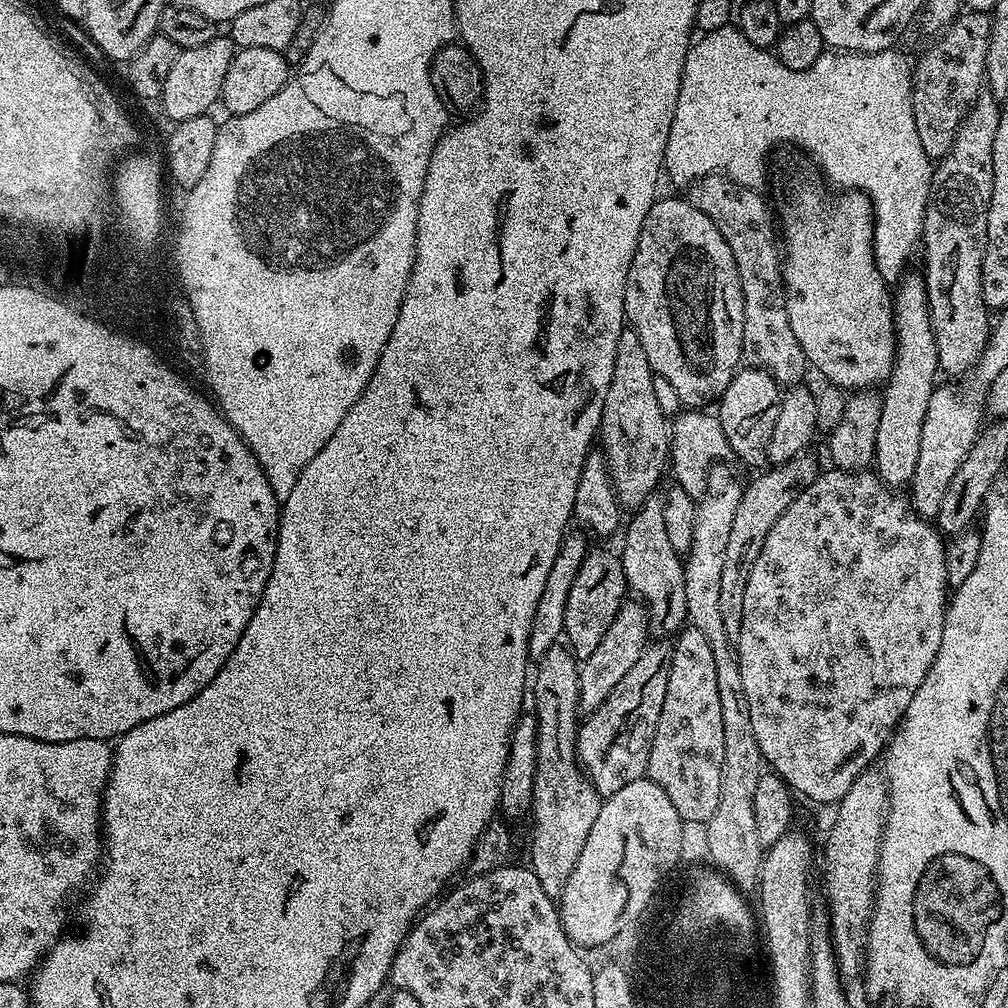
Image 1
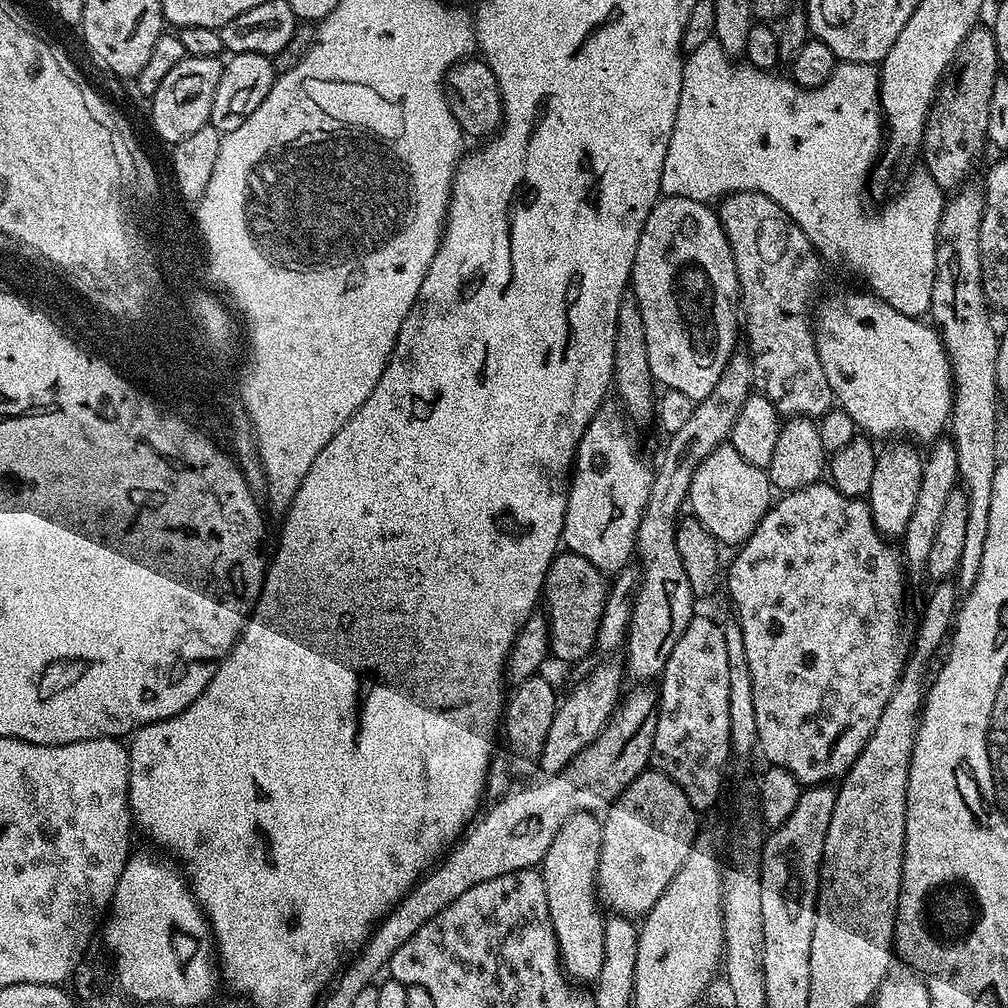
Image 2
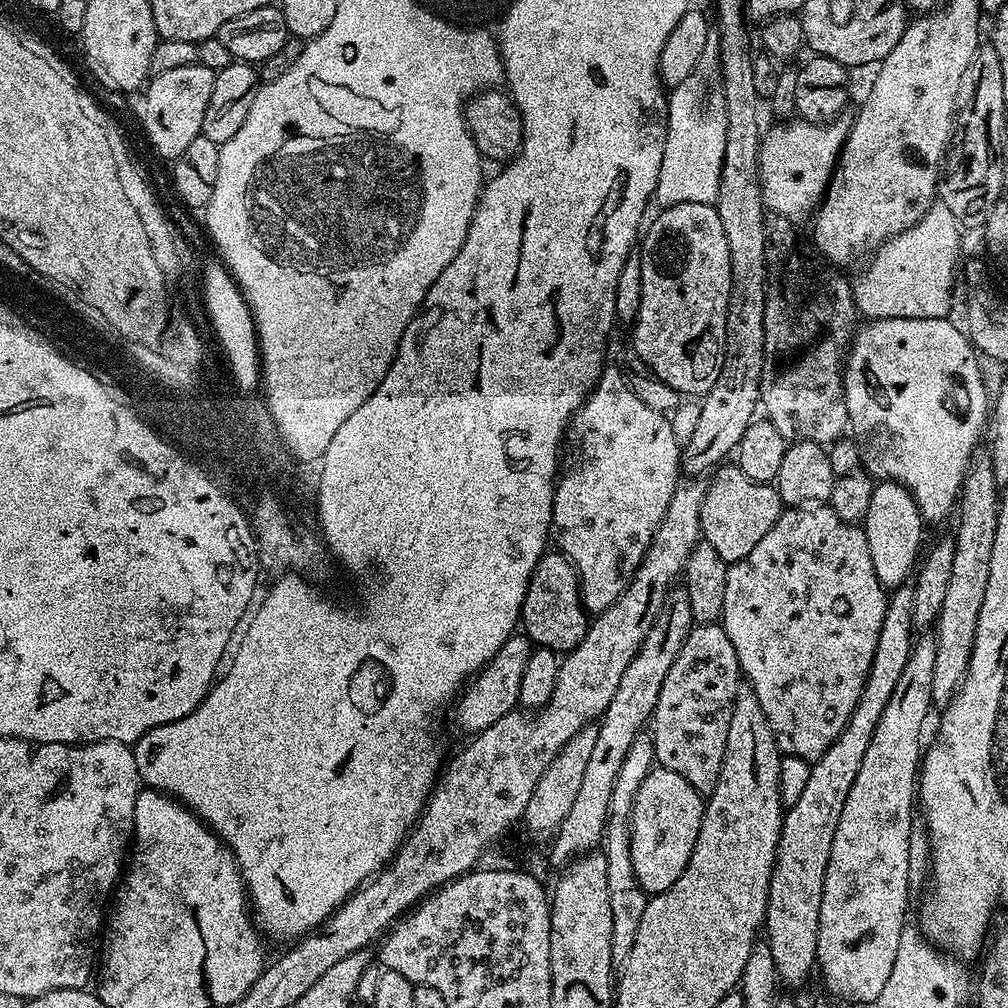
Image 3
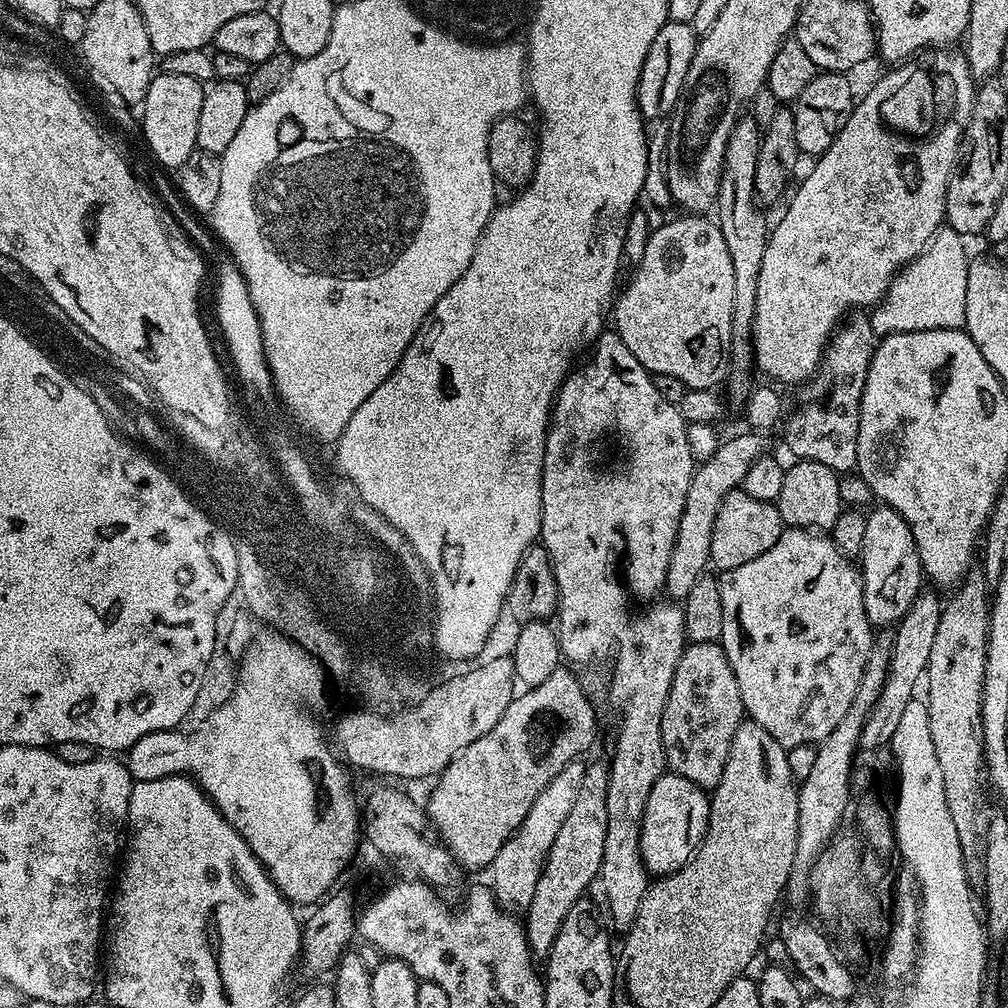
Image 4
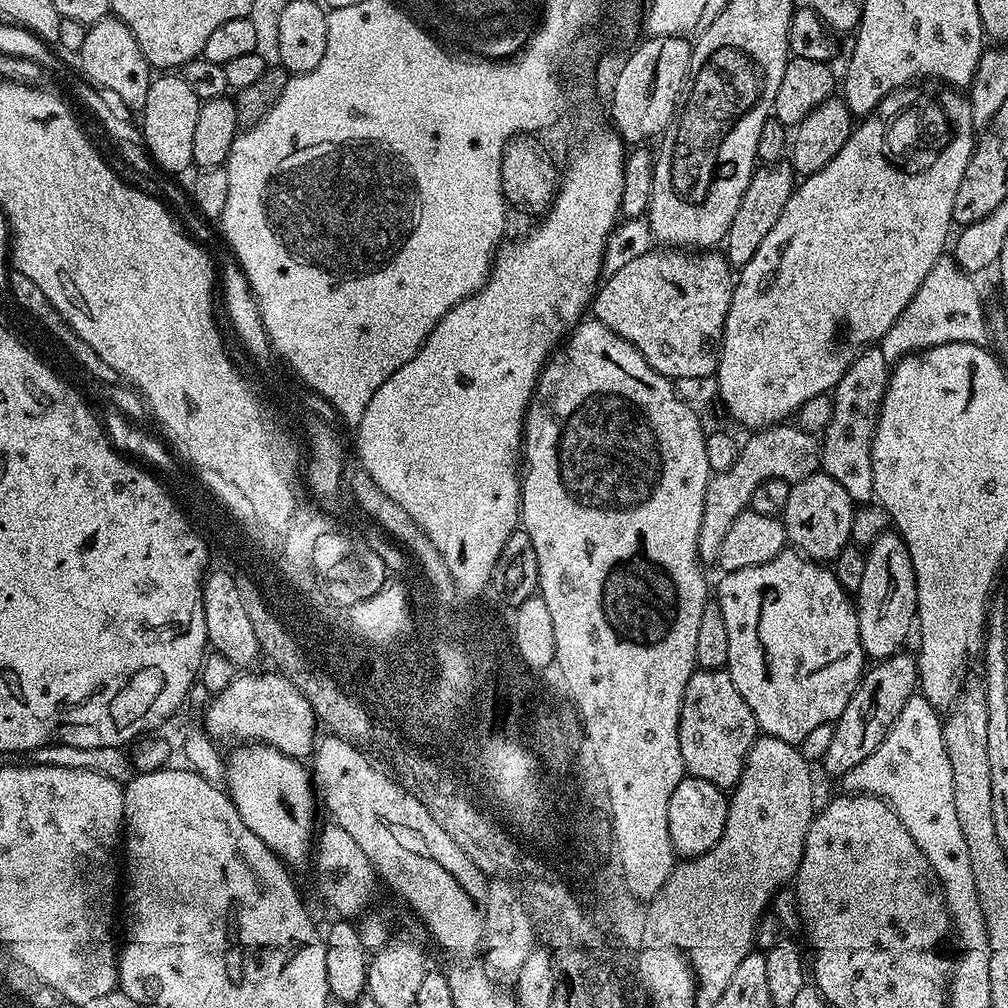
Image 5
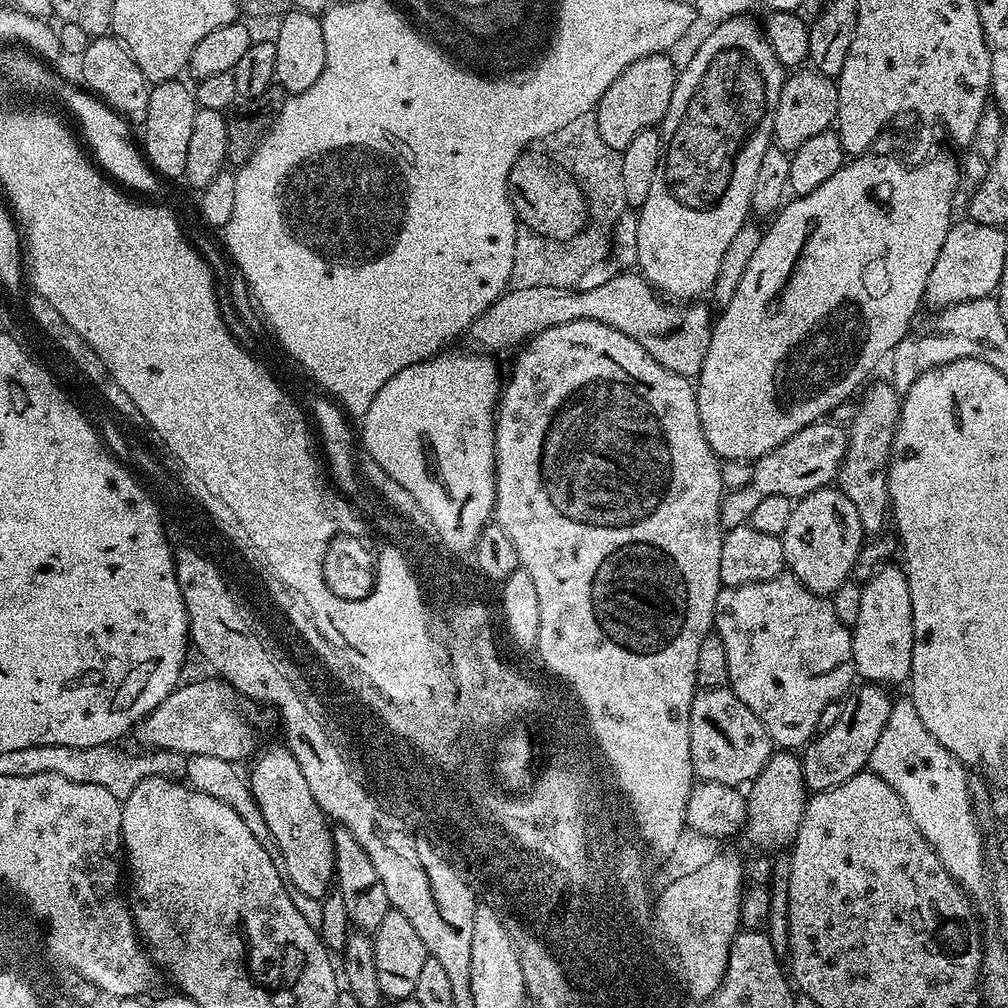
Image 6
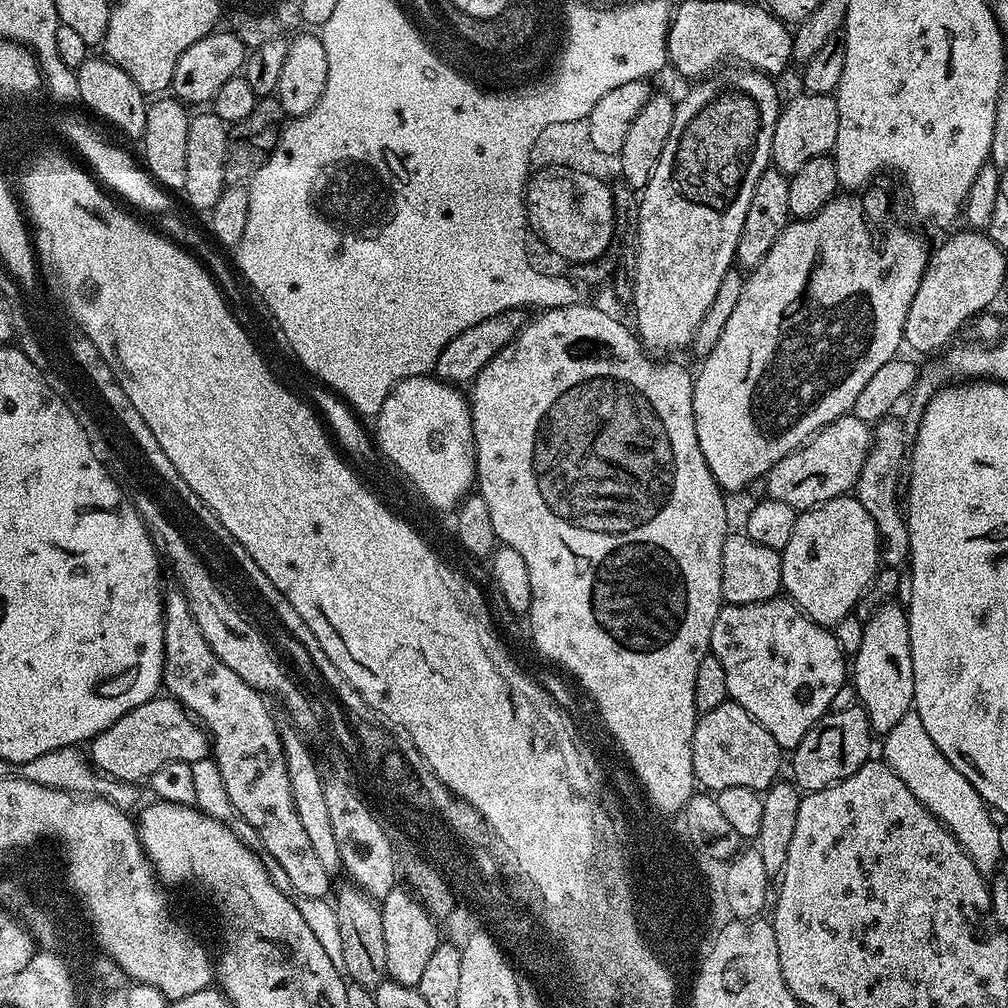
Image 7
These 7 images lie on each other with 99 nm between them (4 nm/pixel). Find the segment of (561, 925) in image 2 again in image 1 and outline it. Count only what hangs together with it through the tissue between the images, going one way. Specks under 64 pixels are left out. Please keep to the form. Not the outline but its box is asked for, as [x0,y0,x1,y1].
[528,646,602,898]

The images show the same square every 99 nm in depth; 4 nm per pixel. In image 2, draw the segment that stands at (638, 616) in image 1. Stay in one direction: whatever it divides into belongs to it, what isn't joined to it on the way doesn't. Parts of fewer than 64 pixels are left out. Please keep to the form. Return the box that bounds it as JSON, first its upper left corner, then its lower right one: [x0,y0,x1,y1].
[538,664,626,775]

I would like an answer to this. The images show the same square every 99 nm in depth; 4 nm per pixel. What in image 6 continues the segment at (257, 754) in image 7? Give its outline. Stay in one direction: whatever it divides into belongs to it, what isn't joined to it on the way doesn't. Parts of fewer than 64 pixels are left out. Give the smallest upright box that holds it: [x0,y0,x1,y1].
[246,746,334,898]

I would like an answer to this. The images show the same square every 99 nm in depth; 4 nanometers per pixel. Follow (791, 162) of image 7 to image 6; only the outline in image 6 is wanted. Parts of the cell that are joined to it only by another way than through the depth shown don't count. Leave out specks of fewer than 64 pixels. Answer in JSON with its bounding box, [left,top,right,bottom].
[772,66,838,153]

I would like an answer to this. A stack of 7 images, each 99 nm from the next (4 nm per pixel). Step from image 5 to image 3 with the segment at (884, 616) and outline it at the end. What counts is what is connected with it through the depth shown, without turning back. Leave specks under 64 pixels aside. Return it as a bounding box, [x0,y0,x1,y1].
[862,482,926,589]

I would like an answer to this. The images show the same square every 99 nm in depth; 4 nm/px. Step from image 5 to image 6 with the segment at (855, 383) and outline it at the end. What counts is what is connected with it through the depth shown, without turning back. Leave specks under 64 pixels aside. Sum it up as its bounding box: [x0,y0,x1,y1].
[838,383,902,534]

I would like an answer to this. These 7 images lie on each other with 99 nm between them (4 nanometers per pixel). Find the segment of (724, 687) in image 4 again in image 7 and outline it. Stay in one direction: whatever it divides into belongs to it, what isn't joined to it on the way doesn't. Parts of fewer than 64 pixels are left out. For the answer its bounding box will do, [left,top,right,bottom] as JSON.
[692,702,782,794]

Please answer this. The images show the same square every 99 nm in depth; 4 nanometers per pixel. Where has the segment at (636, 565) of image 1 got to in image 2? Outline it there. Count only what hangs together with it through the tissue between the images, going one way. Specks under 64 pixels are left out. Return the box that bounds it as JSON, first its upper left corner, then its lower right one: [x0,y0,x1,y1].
[623,350,753,682]

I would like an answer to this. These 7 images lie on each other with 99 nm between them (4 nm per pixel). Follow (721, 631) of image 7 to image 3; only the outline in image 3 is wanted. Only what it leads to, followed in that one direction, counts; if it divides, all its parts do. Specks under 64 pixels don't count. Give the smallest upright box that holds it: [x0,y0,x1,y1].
[722,506,887,762]

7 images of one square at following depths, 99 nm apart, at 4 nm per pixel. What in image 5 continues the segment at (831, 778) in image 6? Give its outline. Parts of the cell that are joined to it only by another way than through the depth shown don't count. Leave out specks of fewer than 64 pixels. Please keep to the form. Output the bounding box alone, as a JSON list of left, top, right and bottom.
[820,650,919,778]

